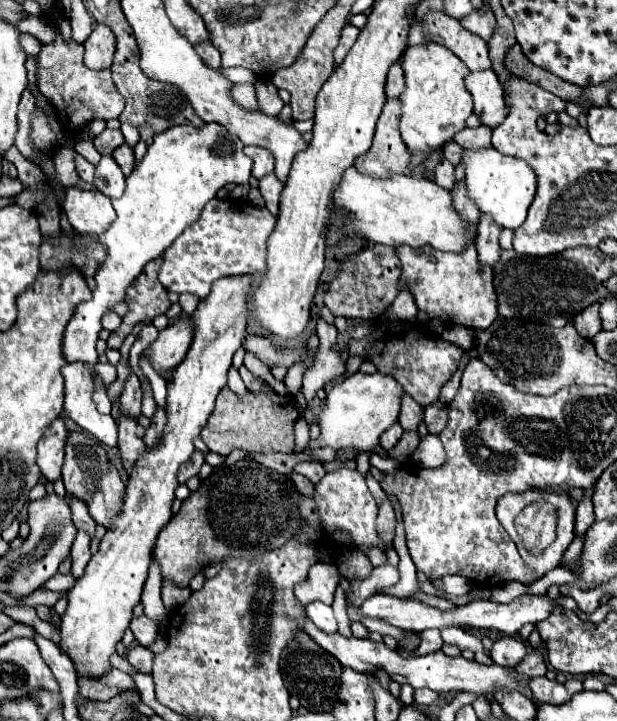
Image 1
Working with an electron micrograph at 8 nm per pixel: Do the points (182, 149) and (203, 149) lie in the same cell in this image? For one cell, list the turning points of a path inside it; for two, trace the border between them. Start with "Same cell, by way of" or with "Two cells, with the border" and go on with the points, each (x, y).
Same cell, by way of (194, 153)

